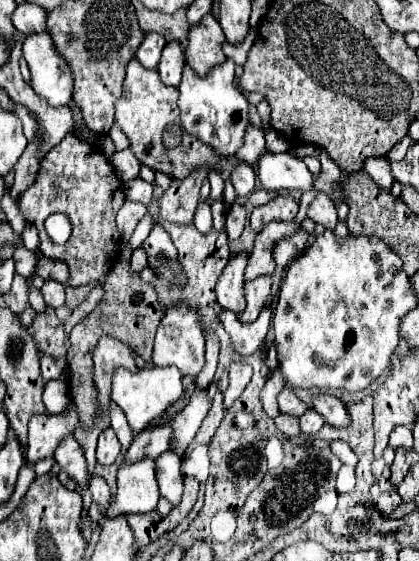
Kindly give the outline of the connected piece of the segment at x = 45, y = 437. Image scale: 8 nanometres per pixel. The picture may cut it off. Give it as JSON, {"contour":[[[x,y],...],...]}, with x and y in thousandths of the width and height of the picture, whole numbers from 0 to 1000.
{"contour":[[[169,720],[158,738],[143,742],[119,742],[119,738],[76,742],[67,756],[67,802],[62,802],[67,824],[91,824],[100,816],[129,813],[129,802],[138,799],[148,781],[172,774],[186,752],[177,720]]]}

